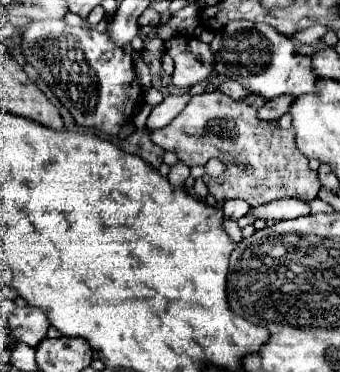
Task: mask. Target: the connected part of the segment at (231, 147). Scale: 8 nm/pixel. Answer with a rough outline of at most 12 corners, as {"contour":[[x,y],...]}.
{"contour":[[262,97],[190,99],[152,143],[204,177],[220,203],[316,199],[294,129]]}

